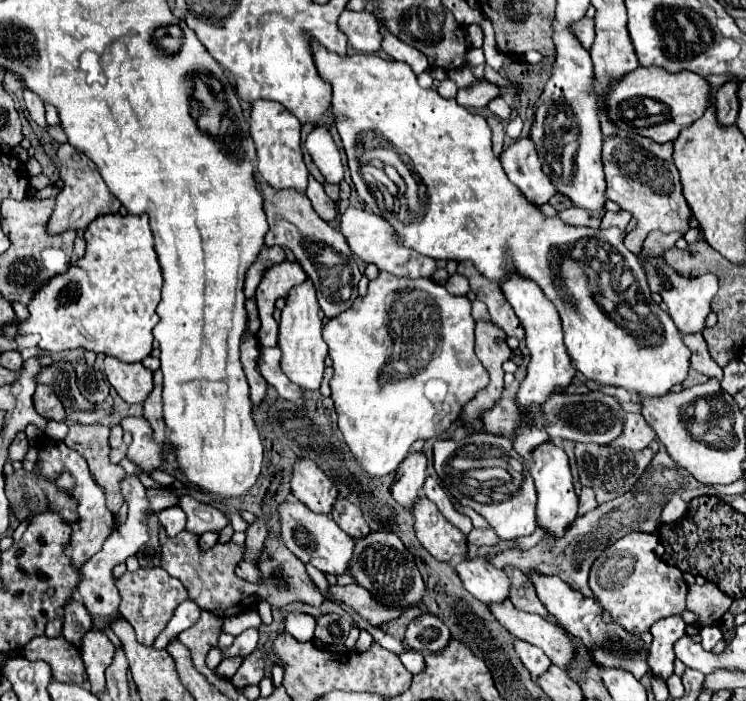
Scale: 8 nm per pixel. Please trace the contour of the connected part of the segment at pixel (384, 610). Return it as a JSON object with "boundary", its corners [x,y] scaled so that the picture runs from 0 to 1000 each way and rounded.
{"boundary":[[[472,832],[472,835],[442,835],[440,846],[448,852],[448,860],[453,860],[453,863],[461,860],[461,863],[472,866],[496,892],[512,892],[523,883],[531,883],[539,874],[536,869],[520,869],[520,866],[509,863],[507,857],[499,854],[499,849],[491,840],[485,840],[477,832]]]}

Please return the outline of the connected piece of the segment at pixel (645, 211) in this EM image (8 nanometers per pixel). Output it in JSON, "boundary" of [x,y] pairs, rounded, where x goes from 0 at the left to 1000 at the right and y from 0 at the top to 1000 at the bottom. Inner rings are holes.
{"boundary":[[[826,193],[826,195],[812,195],[810,198],[810,213],[807,213],[807,233],[810,233],[810,247],[812,247],[812,281],[823,290],[828,290],[836,301],[847,304],[847,310],[855,315],[853,327],[839,335],[836,350],[853,361],[858,350],[863,347],[866,335],[874,327],[898,332],[898,330],[912,330],[920,335],[925,327],[925,295],[914,278],[914,264],[909,252],[909,241],[903,238],[901,230],[890,230],[858,207],[853,207],[847,198],[839,193]]]}

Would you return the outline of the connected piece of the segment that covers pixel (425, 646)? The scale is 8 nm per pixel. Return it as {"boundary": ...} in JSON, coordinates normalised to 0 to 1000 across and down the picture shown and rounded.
{"boundary":[[[566,874],[544,897],[544,920],[552,929],[563,932],[587,932],[601,923],[603,900],[601,894],[579,874]]]}

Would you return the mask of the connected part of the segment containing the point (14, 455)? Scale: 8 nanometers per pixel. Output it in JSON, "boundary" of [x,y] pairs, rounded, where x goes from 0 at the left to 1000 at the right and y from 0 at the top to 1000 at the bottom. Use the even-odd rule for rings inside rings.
{"boundary":[[[27,615],[27,618],[19,623],[19,629],[13,632],[13,638],[11,638],[11,652],[13,652],[13,658],[29,658],[32,649],[35,649],[35,641],[38,641],[38,629],[35,629],[32,615]]]}

